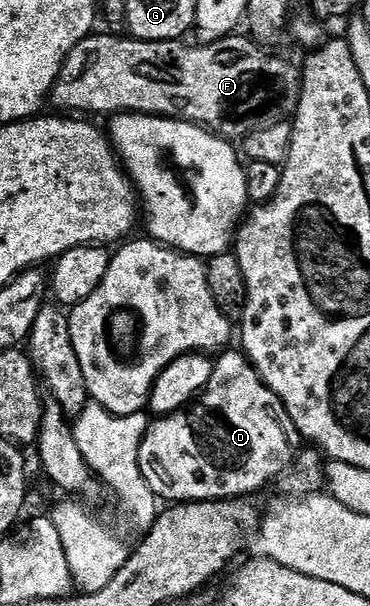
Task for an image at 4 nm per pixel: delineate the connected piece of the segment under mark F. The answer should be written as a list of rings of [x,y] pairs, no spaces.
[[[94,32],[79,44],[75,44],[75,48],[71,48],[71,52],[67,56],[67,60],[63,64],[63,68],[53,85],[51,102],[52,105],[55,104],[61,109],[58,111],[73,112],[69,110],[82,110],[85,113],[82,115],[85,116],[93,116],[89,114],[105,114],[104,116],[115,114],[151,114],[155,118],[180,118],[183,122],[193,122],[196,126],[203,126],[212,134],[216,134],[217,137],[226,140],[246,138],[247,135],[259,128],[267,128],[271,124],[279,124],[292,119],[293,115],[297,113],[297,105],[301,99],[301,70],[298,67],[293,67],[289,62],[284,62],[281,58],[276,58],[273,54],[268,54],[265,48],[258,45],[252,37],[244,36],[245,38],[237,38],[238,36],[230,36],[228,38],[220,38],[217,42],[197,44],[197,47],[184,46],[186,43],[181,40],[174,40],[172,42],[141,42],[138,38],[132,36],[124,37],[116,38],[113,34]]]

